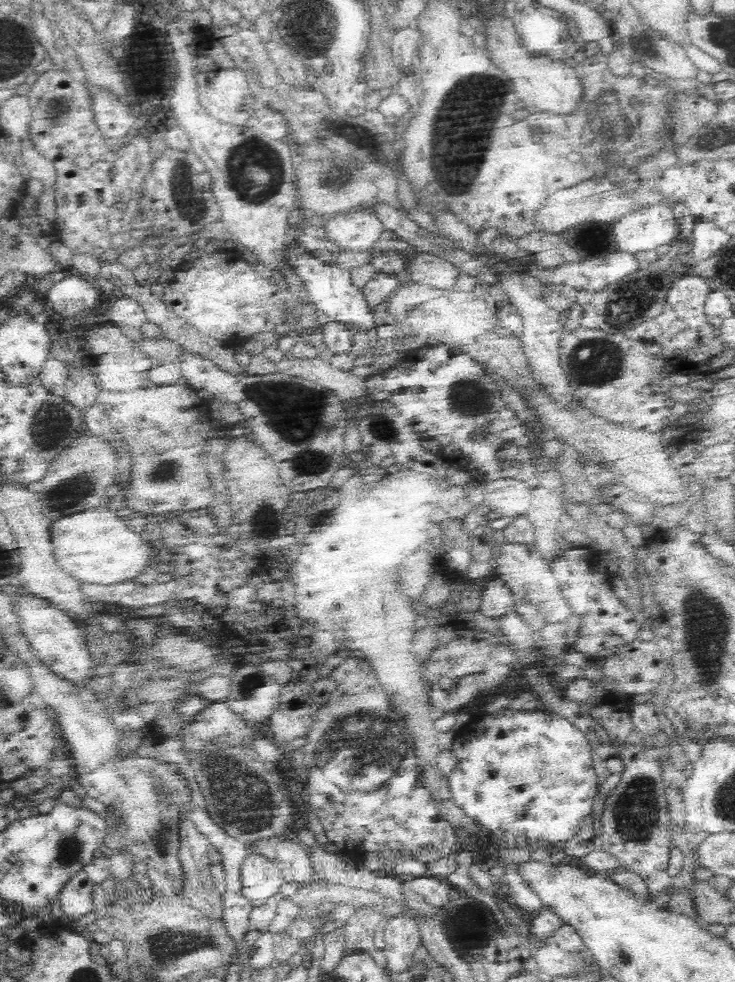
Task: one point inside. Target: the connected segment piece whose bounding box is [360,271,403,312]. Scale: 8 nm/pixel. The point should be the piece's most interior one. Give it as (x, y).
(382, 286)

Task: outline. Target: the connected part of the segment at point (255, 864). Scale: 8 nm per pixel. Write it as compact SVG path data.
M258 850L250 851L241 864L242 895L253 907L264 906L270 898L278 897L289 880L280 870L280 865L275 859L264 858Z

